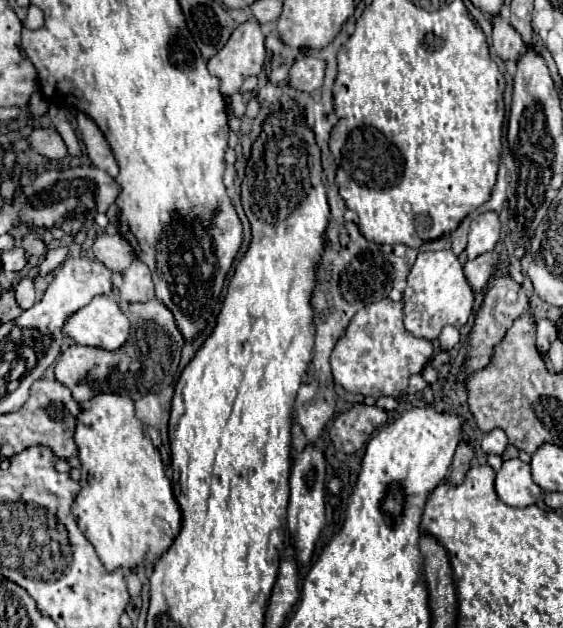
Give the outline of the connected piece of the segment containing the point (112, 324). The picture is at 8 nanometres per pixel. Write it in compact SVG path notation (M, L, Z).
M94 297L64 321L62 333L78 345L118 349L128 339L130 321L114 299Z

